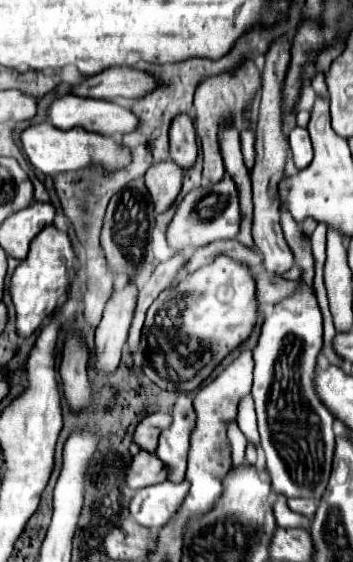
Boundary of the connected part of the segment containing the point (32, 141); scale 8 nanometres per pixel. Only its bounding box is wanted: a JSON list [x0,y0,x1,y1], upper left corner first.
[20,123,130,175]

